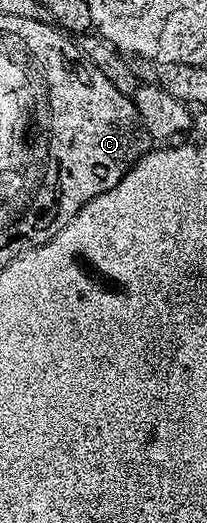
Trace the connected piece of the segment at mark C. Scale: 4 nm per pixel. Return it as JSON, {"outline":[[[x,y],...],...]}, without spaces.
{"outline":[[[24,18],[20,21],[20,29],[23,37],[29,43],[30,62],[26,62],[26,76],[24,78],[24,89],[28,89],[28,100],[38,100],[42,107],[42,131],[48,136],[48,140],[52,140],[52,156],[56,156],[56,160],[60,160],[60,164],[56,164],[56,172],[88,172],[88,176],[92,176],[92,180],[96,180],[96,193],[101,196],[106,190],[110,190],[114,186],[118,186],[118,182],[132,168],[132,165],[140,159],[141,155],[150,148],[150,137],[148,131],[142,126],[142,122],[138,118],[138,110],[136,103],[131,96],[122,94],[122,90],[117,90],[110,82],[106,82],[106,74],[102,74],[102,70],[98,70],[92,65],[86,57],[80,53],[80,49],[76,47],[75,39],[69,38],[59,27],[53,26],[51,23],[43,21],[32,21],[30,18]]]}

